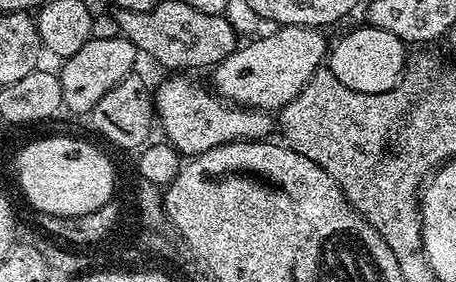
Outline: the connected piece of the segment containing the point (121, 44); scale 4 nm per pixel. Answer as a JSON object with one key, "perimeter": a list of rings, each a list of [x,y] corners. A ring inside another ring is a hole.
{"perimeter":[[[124,36],[116,39],[96,39],[91,37],[76,55],[65,58],[61,62],[62,69],[58,73],[60,79],[60,91],[62,92],[62,104],[67,110],[74,113],[88,115],[108,95],[108,91],[116,88],[126,77],[135,72],[134,64],[140,60],[138,48]]]}

